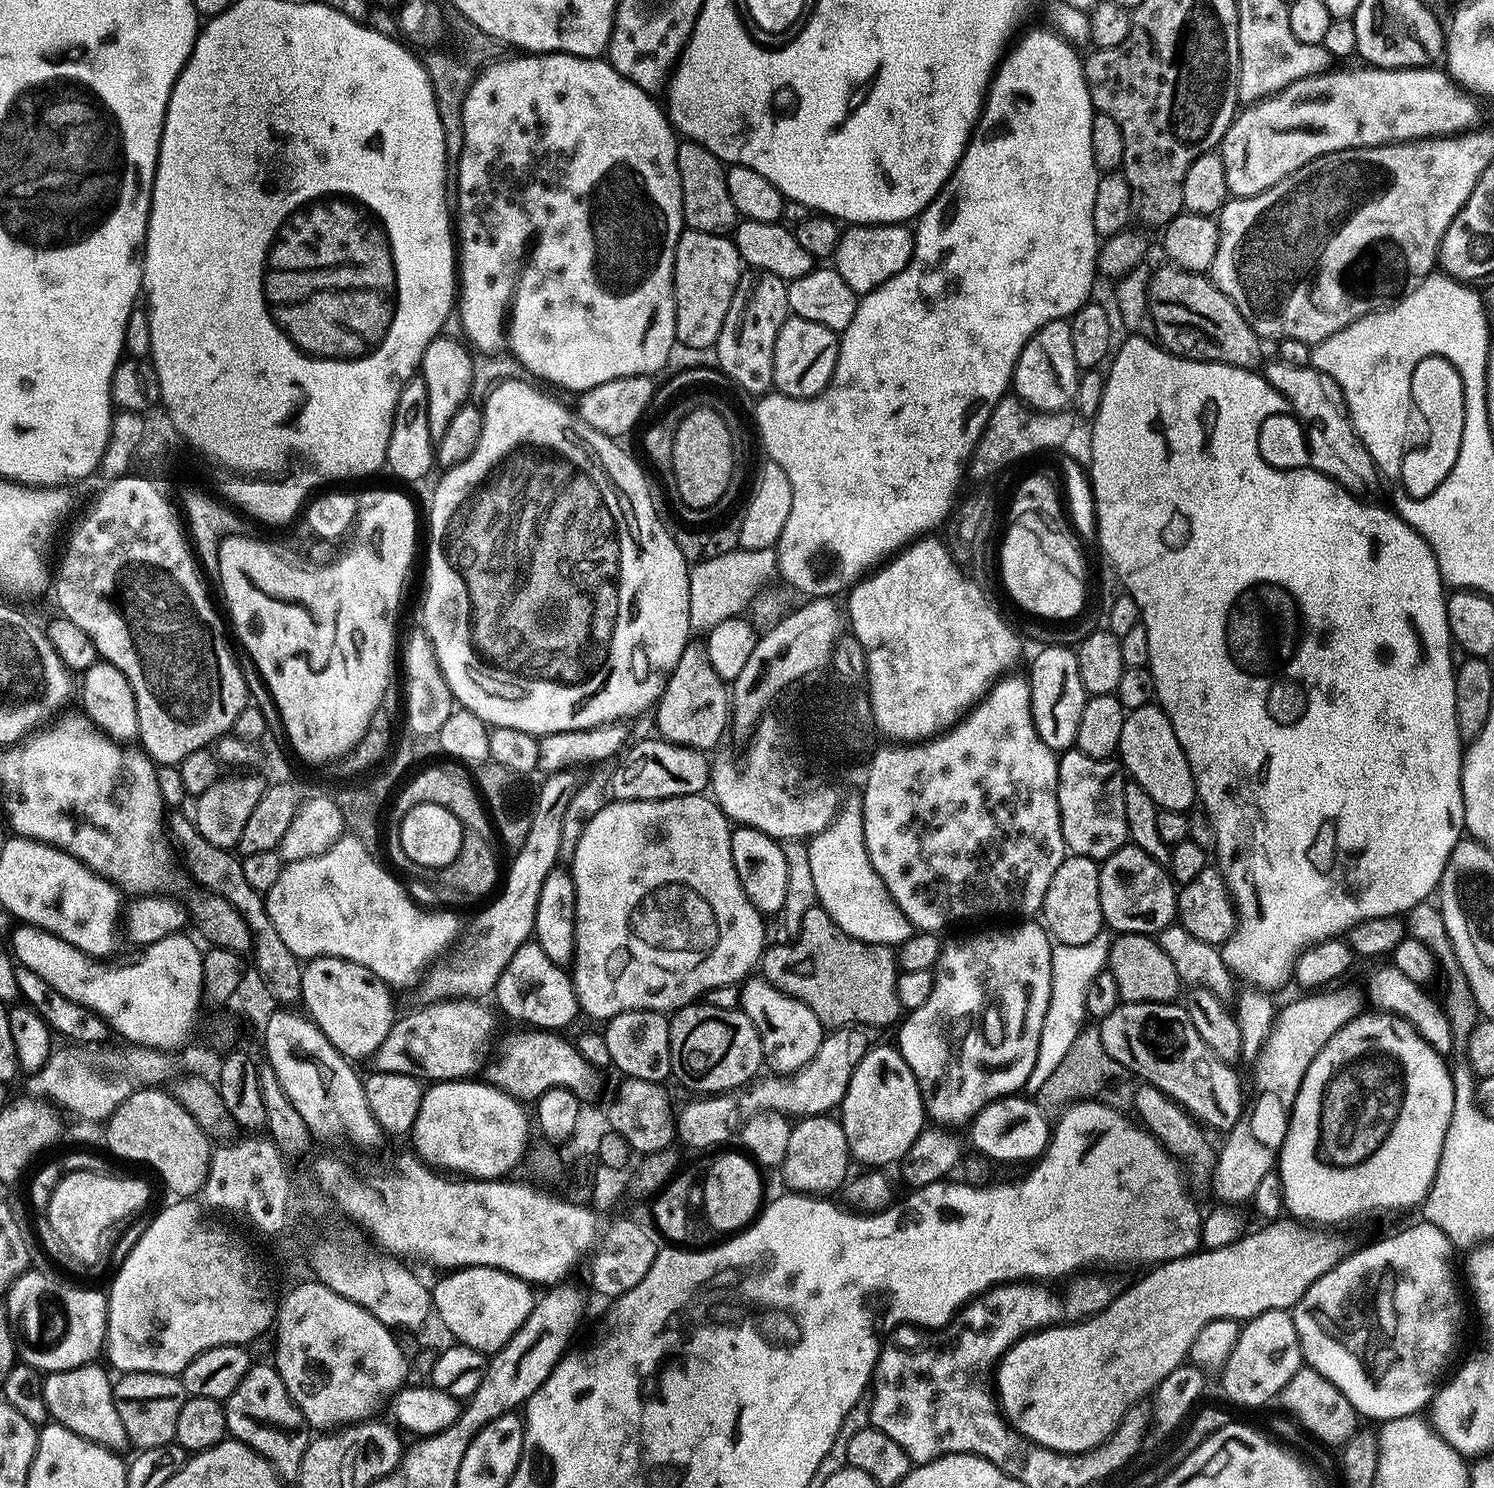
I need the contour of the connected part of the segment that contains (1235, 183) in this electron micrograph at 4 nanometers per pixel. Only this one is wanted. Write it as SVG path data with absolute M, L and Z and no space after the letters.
M1360 66L1357 72L1336 72L1330 70L1325 74L1318 76L1307 76L1298 82L1288 84L1283 91L1267 100L1257 103L1255 106L1248 108L1239 113L1233 119L1232 125L1226 130L1226 134L1220 139L1218 145L1218 155L1220 157L1220 166L1224 169L1224 182L1228 187L1229 193L1233 197L1257 196L1259 192L1265 192L1270 186L1282 182L1285 176L1294 174L1304 164L1317 160L1320 156L1325 156L1331 152L1344 152L1347 148L1376 148L1379 144L1394 144L1406 140L1418 140L1423 138L1435 138L1447 134L1456 134L1461 130L1467 129L1468 124L1476 116L1476 108L1472 105L1473 99L1462 91L1448 75L1447 71L1436 69L1436 66L1426 68L1377 68L1375 66Z

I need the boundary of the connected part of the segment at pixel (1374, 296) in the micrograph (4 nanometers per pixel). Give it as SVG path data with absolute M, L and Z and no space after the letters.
M1386 236L1382 244L1366 242L1354 256L1350 254L1346 266L1338 274L1342 290L1356 302L1368 304L1372 312L1381 312L1383 308L1394 306L1406 298L1427 278L1426 274L1414 274L1410 268L1410 256L1406 248L1392 236Z

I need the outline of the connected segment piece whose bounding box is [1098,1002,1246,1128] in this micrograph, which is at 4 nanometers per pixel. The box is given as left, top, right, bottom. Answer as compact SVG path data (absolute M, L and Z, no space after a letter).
M1176 1002L1117 1004L1116 1008L1099 1021L1098 1031L1102 1045L1106 1046L1107 1053L1127 1068L1129 1073L1137 1072L1141 1081L1161 1088L1172 1100L1186 1105L1193 1113L1202 1114L1212 1125L1218 1128L1232 1128L1239 1120L1241 1123L1242 1113L1246 1108L1244 1092L1240 1089L1240 1080L1234 1070L1236 1068L1231 1063L1224 1063L1210 1051L1206 1042L1202 1042L1198 1030L1194 1030L1194 1022L1190 1022L1187 1007L1180 1005L1179 1008L1178 1005Z

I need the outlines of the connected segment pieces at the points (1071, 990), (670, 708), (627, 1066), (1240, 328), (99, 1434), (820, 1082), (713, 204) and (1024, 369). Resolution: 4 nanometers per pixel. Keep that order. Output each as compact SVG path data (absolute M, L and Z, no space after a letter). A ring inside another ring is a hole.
M1101 934L1082 946L1056 944L1050 958L1050 1002L1046 1006L1046 1018L1042 1018L1042 1038L1038 1038L1038 1058L1034 1058L1034 1070L1026 1078L1023 1091L1035 1094L1046 1078L1060 1065L1066 1050L1072 1046L1076 1036L1085 1027L1088 988L1096 976L1105 971L1108 959L1109 937Z
M690 642L682 650L682 658L678 658L678 666L668 675L668 684L664 687L658 703L655 705L656 728L663 739L673 744L681 744L694 749L709 750L720 739L725 739L730 728L730 692L726 681L714 670L708 657L708 649L703 643Z
M650 1010L620 1012L607 1021L602 1031L614 1068L625 1072L623 1075L633 1080L649 1080L655 1084L667 1081L667 1076L673 1075L668 1038L669 1023L669 1017L665 1013Z
M1164 266L1160 273L1157 274L1156 272L1151 277L1148 288L1148 305L1150 313L1152 312L1151 317L1154 320L1170 320L1170 316L1174 316L1174 320L1178 320L1176 318L1178 316L1176 308L1182 308L1182 312L1180 312L1182 320L1192 320L1192 322L1202 322L1204 320L1202 322L1204 326L1220 330L1220 345L1225 349L1222 360L1225 364L1256 370L1265 363L1263 348L1265 345L1262 343L1261 336L1246 322L1246 318L1242 318L1238 306L1234 306L1234 302L1230 302L1230 298L1226 298L1226 294L1222 294L1222 290L1218 290L1207 275L1191 274L1175 270L1170 266ZM1172 288L1174 290L1182 288L1182 290L1186 290L1186 294L1190 294L1186 298L1188 300L1186 306L1174 306L1170 302L1168 294L1170 294Z
M93 1362L61 1372L47 1373L43 1377L44 1401L49 1417L55 1423L66 1426L66 1430L74 1430L74 1434L90 1442L102 1445L109 1452L124 1454L130 1448L130 1441L126 1426L122 1426L122 1418L118 1418L118 1409L114 1406L113 1381L108 1380L109 1369L99 1368L98 1365Z
M847 1024L844 1028L829 1031L820 1043L818 1054L814 1054L814 1058L805 1068L791 1078L761 1079L755 1085L757 1088L749 1094L749 1102L757 1104L760 1107L757 1109L779 1112L788 1118L823 1116L839 1109L858 1062L862 1062L865 1054L877 1043L876 1032L875 1027L866 1024Z
M687 138L681 139L676 145L676 161L682 182L685 225L694 230L702 230L706 234L728 236L738 223L738 213L726 186L728 174L724 161L716 157L705 144Z
M1055 320L1042 326L1033 334L1030 342L1026 342L1016 369L1012 371L1015 395L1033 410L1056 412L1067 409L1073 403L1077 383L1078 369L1074 346L1070 343L1069 321Z

